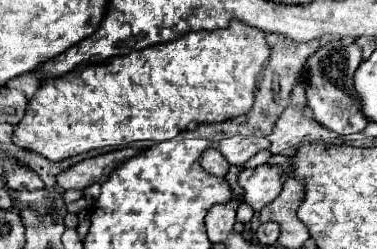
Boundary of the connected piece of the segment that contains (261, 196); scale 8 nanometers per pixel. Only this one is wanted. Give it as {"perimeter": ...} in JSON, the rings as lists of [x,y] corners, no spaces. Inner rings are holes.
{"perimeter":[[[263,164],[253,170],[243,170],[239,176],[239,184],[245,190],[245,202],[255,212],[279,196],[283,180],[283,170],[277,164]]]}

